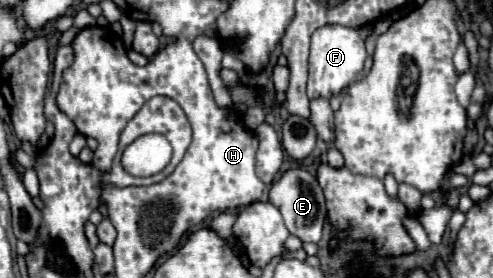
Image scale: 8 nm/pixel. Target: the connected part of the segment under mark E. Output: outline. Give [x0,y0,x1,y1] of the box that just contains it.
[270,168,326,244]

